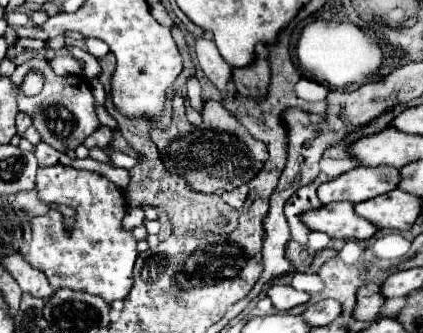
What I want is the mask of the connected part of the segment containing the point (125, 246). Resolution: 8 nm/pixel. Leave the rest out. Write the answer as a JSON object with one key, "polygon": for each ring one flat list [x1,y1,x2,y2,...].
{"polygon":[[74,166,40,168,36,188,40,198,74,208,76,218,72,230,66,230,64,216,56,210,44,216,28,216,24,210,16,208,16,216,28,222,32,230,32,242,24,258,34,268,42,270,56,290,82,290,104,298,108,304,124,300,132,288,132,268,138,256,136,240,130,232,122,230,122,218,128,210,124,192,110,178]]}

